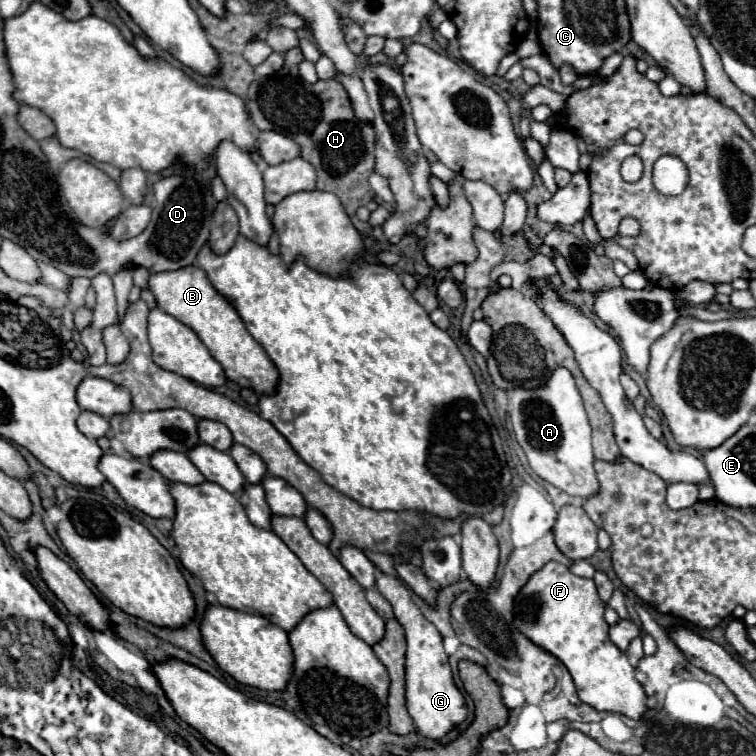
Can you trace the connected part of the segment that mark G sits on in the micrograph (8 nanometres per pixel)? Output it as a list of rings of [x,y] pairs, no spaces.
[[[379,572],[377,590],[389,600],[397,622],[405,628],[407,634],[407,662],[405,662],[407,694],[405,696],[407,696],[407,710],[415,722],[415,730],[425,738],[441,740],[447,732],[451,732],[467,718],[465,696],[453,682],[449,656],[443,650],[443,636],[439,636],[439,630],[413,604],[407,586],[397,576],[387,576]]]

